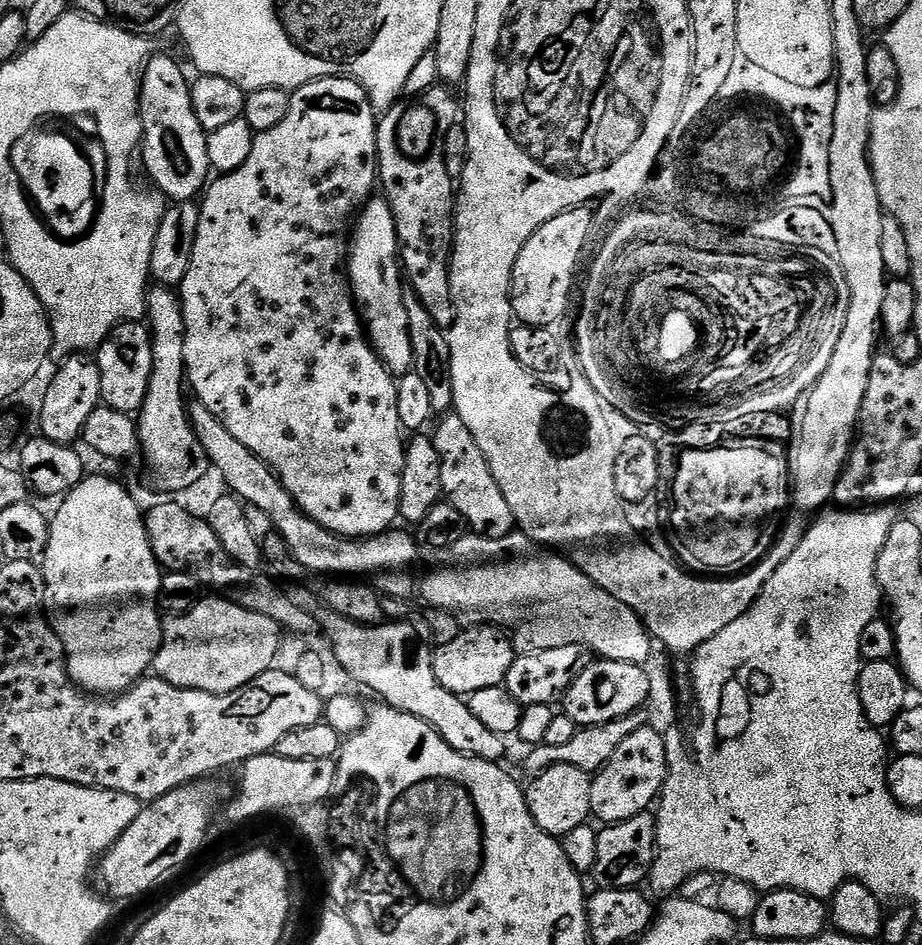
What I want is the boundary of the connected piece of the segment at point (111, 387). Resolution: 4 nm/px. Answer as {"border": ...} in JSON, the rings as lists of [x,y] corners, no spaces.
{"border":[[[143,323],[117,324],[95,353],[102,374],[101,401],[107,407],[129,414],[139,413],[152,381],[152,333]]]}

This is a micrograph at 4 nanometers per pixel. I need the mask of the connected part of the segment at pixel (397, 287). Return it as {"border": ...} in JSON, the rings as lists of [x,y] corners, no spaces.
{"border":[[[373,198],[359,209],[354,220],[354,227],[350,232],[346,271],[348,282],[352,285],[352,298],[359,305],[358,311],[366,329],[366,335],[373,350],[380,356],[380,361],[388,367],[389,372],[397,378],[413,371],[410,330],[407,324],[407,314],[402,304],[403,290],[406,287],[402,279],[402,265],[398,259],[400,243],[396,237],[396,223],[394,214],[390,210],[387,200]]]}

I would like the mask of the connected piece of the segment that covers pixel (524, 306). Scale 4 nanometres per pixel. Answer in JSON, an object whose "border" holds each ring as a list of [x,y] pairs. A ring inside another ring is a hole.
{"border":[[[589,207],[568,209],[560,215],[556,215],[550,222],[544,223],[522,248],[518,262],[515,263],[518,270],[516,272],[516,308],[524,320],[532,323],[547,323],[549,320],[555,320],[560,312],[569,308],[576,266],[592,228],[592,213],[593,211]]]}

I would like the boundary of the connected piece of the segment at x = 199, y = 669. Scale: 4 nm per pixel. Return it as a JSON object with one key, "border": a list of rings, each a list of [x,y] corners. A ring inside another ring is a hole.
{"border":[[[223,598],[211,599],[201,599],[200,603],[192,607],[190,611],[169,615],[163,621],[164,636],[160,639],[154,672],[161,680],[170,682],[176,688],[226,694],[246,686],[275,665],[272,663],[280,652],[282,629],[278,622],[274,622],[274,618],[266,618],[266,614],[246,610]]]}

